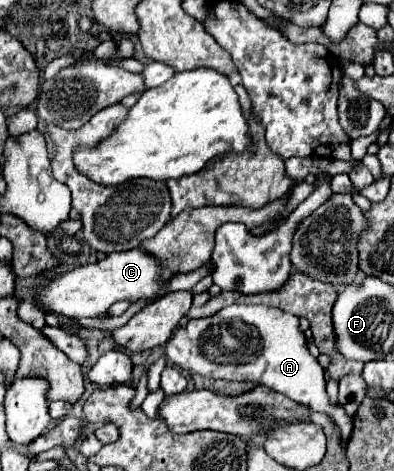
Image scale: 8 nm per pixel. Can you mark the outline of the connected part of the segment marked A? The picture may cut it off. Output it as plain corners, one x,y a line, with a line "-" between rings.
230,305
222,311
218,311
214,317
206,319
190,319
188,325
178,327
186,329
188,333
174,333
164,349
164,357
170,359
176,367
188,373
200,373
204,377
212,379
228,379
228,381
252,381
258,385
264,385
272,391
278,391
286,397
290,397
296,403
302,403
310,407
312,411
324,413
332,419
332,423
340,431
340,443
348,443
352,435
352,417
338,405
332,403
326,395
326,383
324,383
324,369
318,365
316,357
310,355
304,335
298,327
298,319
292,313
266,307
266,305

